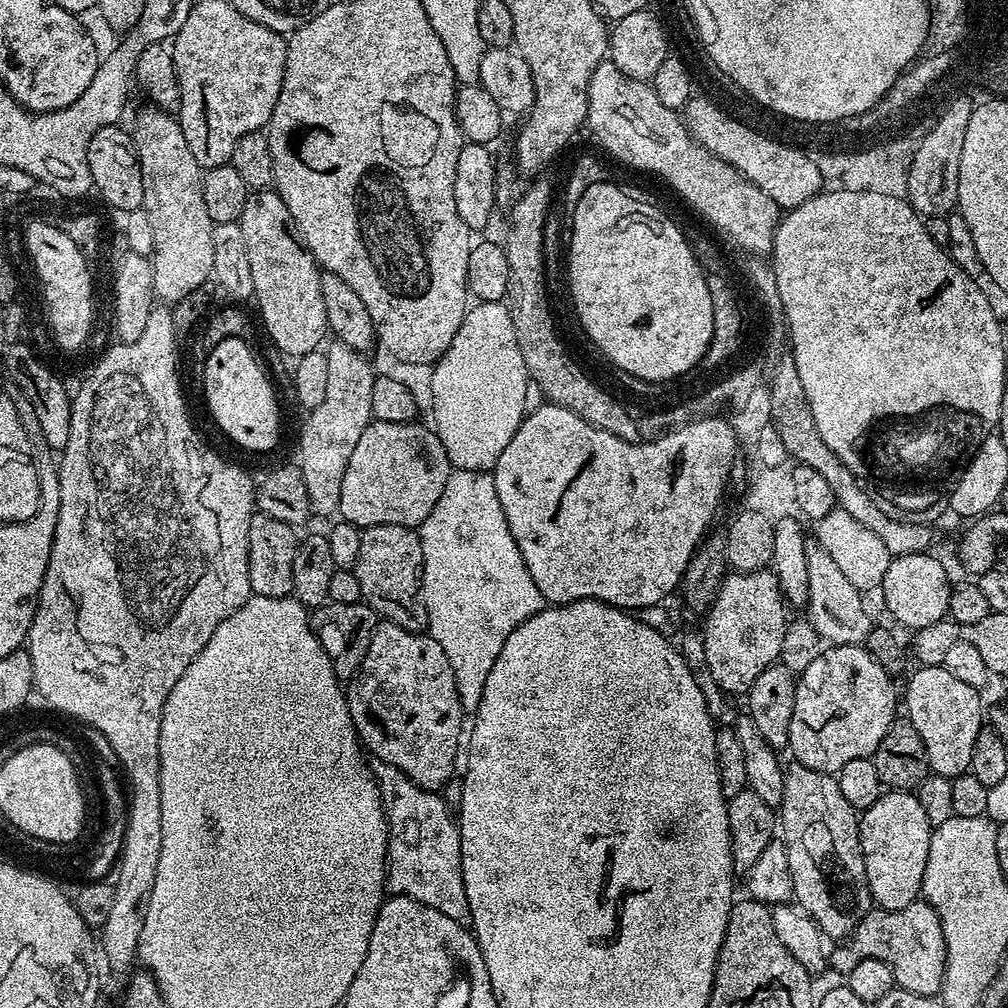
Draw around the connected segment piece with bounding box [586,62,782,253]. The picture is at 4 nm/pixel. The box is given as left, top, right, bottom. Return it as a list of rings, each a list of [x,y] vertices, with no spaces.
[[[611,62],[600,64],[590,78],[586,124],[589,129],[592,127],[597,142],[614,159],[621,160],[622,163],[629,164],[640,172],[653,172],[654,175],[661,176],[693,208],[697,217],[701,218],[703,214],[708,214],[707,223],[712,228],[723,225],[724,229],[735,233],[749,248],[765,249],[771,253],[776,226],[782,219],[781,209],[734,166],[730,166],[725,160],[706,150],[697,140],[692,139],[683,115],[675,108],[662,106],[662,102],[658,102],[658,94],[654,94],[651,83],[622,74],[622,70],[618,70],[618,66]]]

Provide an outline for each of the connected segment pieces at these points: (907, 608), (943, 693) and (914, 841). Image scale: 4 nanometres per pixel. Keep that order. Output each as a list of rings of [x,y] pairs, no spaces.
[[[928,552],[894,556],[880,584],[879,591],[884,592],[884,604],[888,612],[908,630],[922,626],[931,626],[933,622],[948,616],[948,603],[952,584],[948,580],[948,572],[938,557]]]
[[[944,667],[915,669],[917,672],[902,688],[902,708],[906,718],[918,730],[918,738],[926,746],[929,769],[938,776],[963,776],[970,769],[970,754],[974,754],[974,738],[982,727],[980,721],[980,696],[977,689],[966,686],[954,678]]]
[[[888,790],[874,802],[874,806],[863,809],[859,817],[860,849],[866,866],[866,882],[870,886],[872,903],[877,909],[893,912],[910,906],[921,895],[923,874],[926,869],[927,855],[934,826],[922,811],[922,802],[918,802],[915,791]]]

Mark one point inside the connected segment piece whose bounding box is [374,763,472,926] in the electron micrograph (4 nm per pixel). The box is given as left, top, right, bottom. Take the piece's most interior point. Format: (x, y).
(424, 856)

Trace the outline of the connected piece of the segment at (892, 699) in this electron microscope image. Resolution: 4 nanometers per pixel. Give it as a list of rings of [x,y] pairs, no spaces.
[[[851,644],[850,646],[828,646],[818,654],[818,658],[807,666],[804,672],[799,673],[796,681],[796,697],[794,698],[794,718],[790,718],[790,730],[788,731],[787,751],[792,752],[791,759],[795,763],[806,766],[810,770],[818,770],[819,772],[827,772],[829,774],[838,774],[842,770],[842,766],[846,766],[846,762],[851,760],[867,760],[878,750],[878,742],[882,742],[882,738],[886,738],[886,730],[890,730],[890,726],[898,719],[898,688],[892,685],[893,677],[888,674],[887,670],[879,664],[878,661],[871,656],[868,649],[859,644]]]

